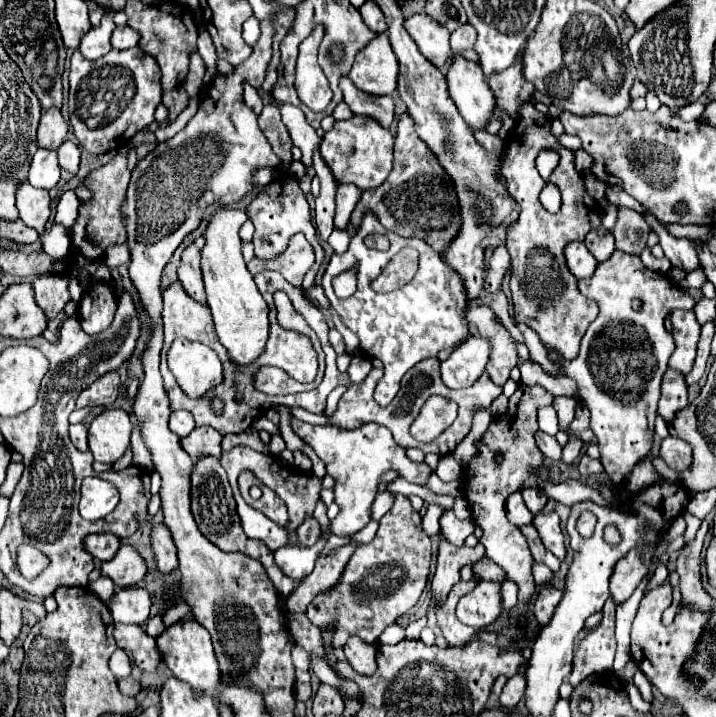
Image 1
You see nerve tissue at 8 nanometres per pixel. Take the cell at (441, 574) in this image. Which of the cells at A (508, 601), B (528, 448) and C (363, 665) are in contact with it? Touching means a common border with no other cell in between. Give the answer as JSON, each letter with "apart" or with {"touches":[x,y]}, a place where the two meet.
{"A":"apart","B":{"touches":[483,547]},"C":"apart"}

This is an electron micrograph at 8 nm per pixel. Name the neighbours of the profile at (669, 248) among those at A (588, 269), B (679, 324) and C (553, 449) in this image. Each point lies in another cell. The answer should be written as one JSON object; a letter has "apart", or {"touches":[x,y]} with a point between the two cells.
{"A":"apart","B":"apart","C":"apart"}

